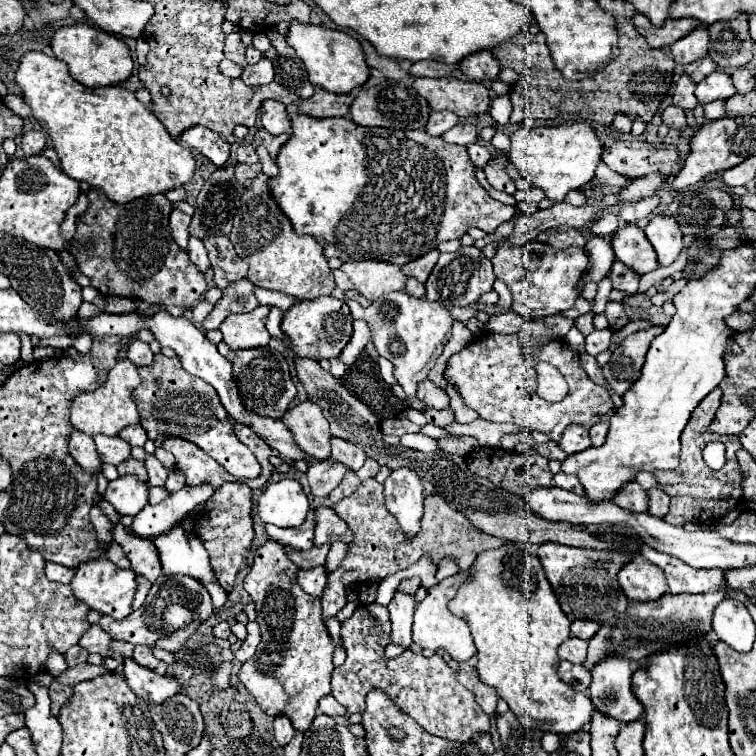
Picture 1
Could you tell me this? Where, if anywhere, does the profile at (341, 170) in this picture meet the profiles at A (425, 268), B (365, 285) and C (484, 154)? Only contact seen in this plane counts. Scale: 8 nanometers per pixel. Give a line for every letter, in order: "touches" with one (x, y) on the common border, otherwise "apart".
A: touches (418, 257)
B: touches (374, 259)
C: touches (470, 157)

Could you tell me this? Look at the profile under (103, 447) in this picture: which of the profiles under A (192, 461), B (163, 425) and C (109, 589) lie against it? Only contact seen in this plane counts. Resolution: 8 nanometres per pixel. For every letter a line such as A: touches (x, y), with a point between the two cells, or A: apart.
A: apart
B: apart
C: apart

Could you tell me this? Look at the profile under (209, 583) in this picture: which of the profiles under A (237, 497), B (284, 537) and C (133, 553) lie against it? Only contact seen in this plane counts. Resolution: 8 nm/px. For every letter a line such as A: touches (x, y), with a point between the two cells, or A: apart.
A: touches (210, 563)
B: apart
C: touches (158, 555)

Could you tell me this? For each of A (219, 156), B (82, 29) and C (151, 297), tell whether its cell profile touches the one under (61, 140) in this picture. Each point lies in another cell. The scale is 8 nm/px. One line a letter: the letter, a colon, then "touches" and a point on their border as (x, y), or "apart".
A: touches (183, 144)
B: touches (80, 81)
C: touches (128, 201)

